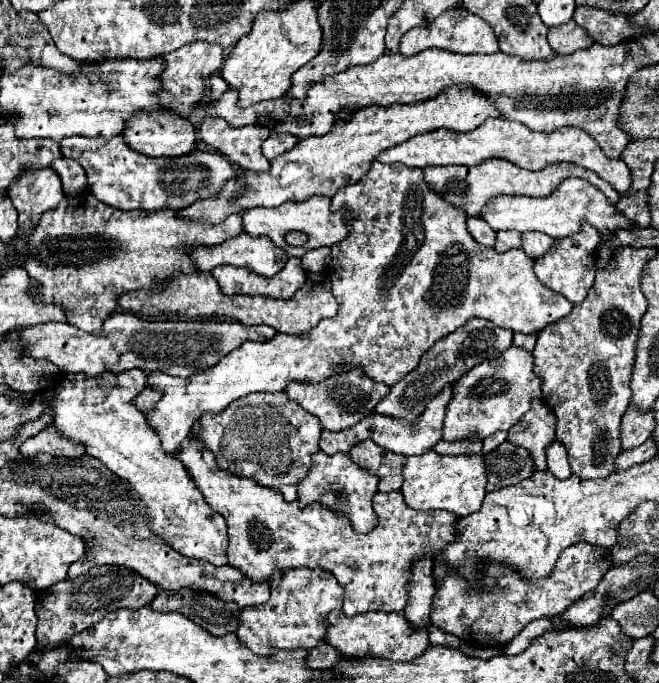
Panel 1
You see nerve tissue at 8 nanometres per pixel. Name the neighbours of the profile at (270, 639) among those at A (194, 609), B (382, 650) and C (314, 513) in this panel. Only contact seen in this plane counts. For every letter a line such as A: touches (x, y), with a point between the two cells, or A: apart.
A: touches (240, 621)
B: touches (326, 620)
C: touches (317, 568)

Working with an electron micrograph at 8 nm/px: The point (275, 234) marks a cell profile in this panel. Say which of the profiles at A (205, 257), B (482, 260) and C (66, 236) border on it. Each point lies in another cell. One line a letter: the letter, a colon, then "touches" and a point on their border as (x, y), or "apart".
A: touches (270, 239)
B: touches (344, 219)
C: touches (242, 222)

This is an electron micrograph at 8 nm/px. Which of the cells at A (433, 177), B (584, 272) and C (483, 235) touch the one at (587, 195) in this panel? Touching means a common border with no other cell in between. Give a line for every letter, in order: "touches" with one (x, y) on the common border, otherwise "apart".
A: touches (553, 191)
B: touches (581, 229)
C: touches (487, 224)

